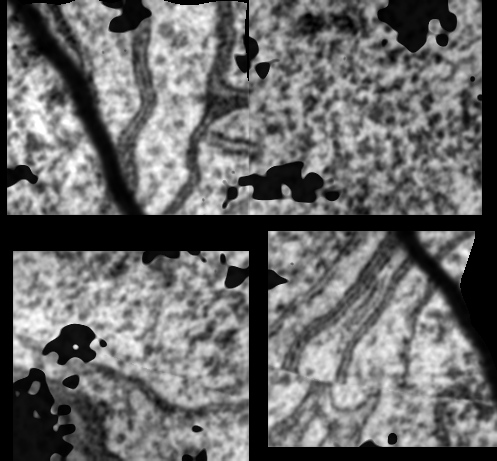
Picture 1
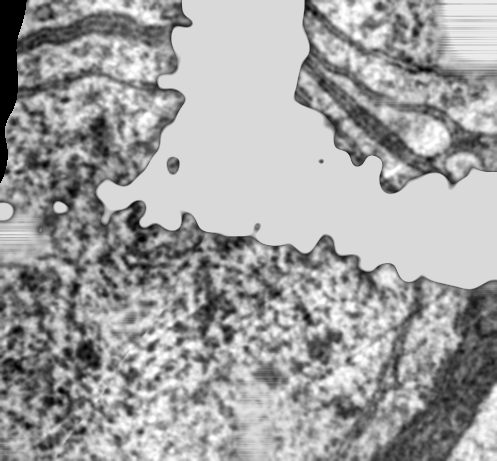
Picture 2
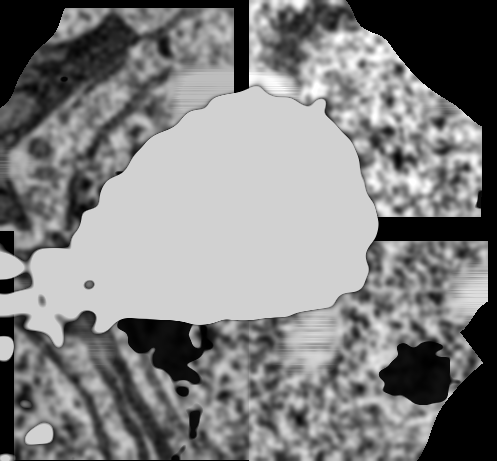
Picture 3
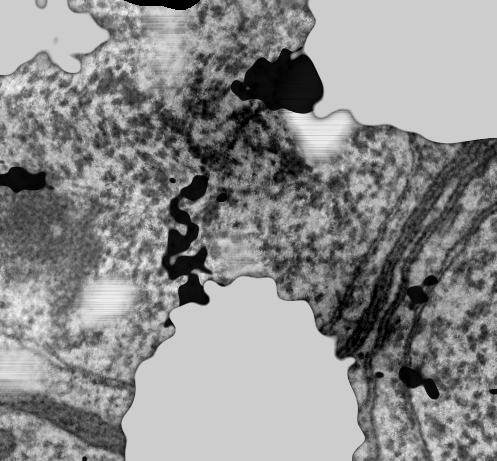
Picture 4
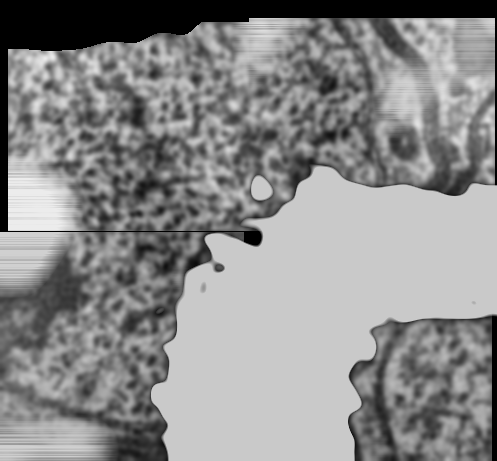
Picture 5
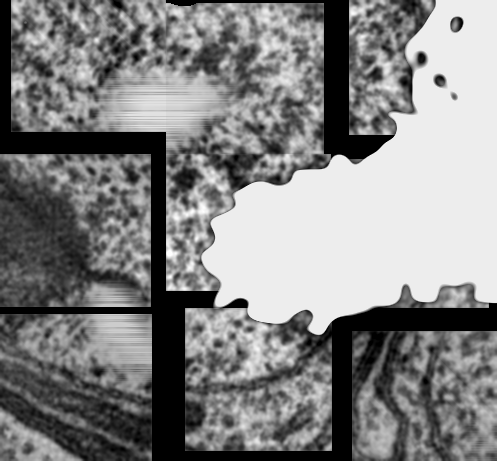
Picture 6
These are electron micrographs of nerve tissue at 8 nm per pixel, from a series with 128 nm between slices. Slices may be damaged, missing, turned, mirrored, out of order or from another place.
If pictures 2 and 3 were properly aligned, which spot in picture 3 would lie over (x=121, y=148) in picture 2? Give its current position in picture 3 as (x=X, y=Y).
(x=276, y=434)

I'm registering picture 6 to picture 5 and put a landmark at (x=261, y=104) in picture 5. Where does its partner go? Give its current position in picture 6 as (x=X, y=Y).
(x=292, y=67)

